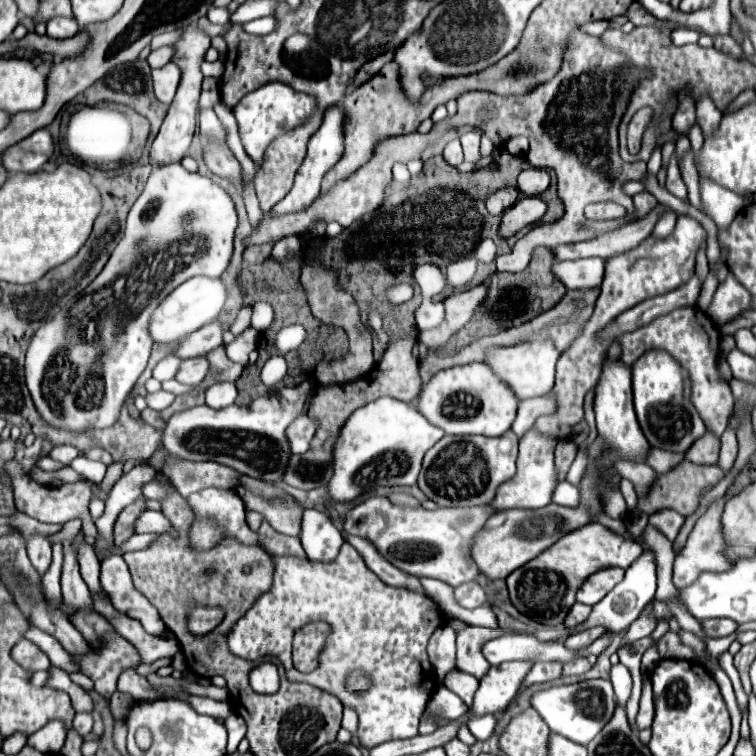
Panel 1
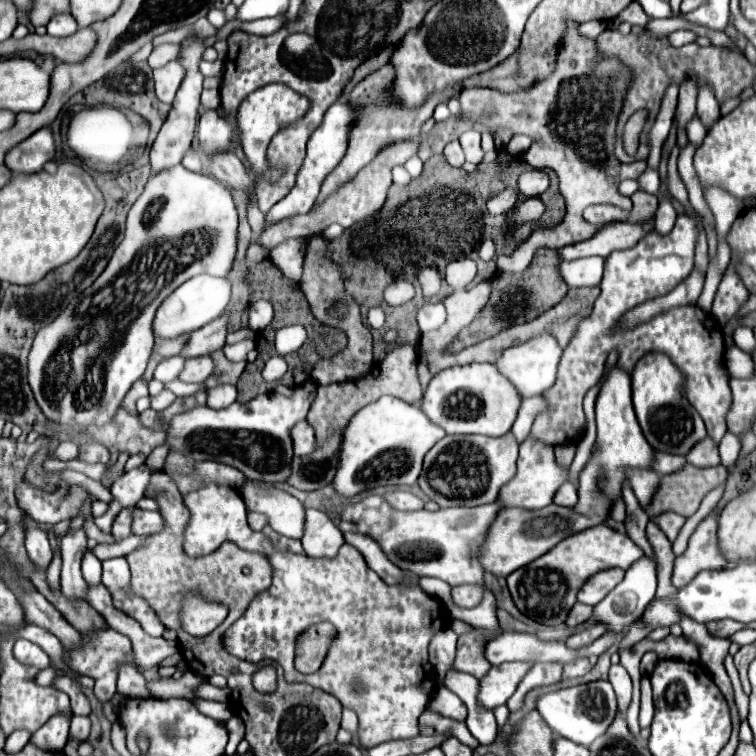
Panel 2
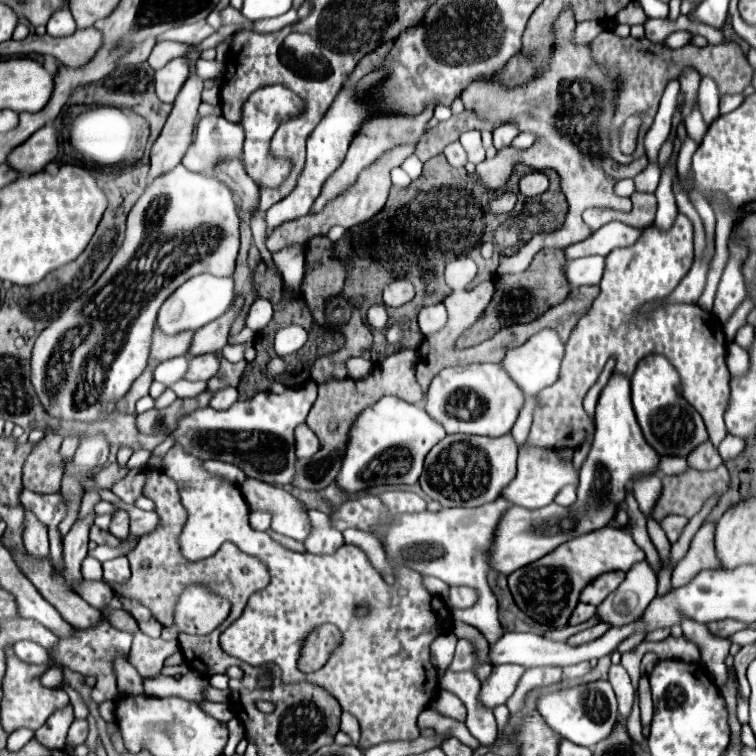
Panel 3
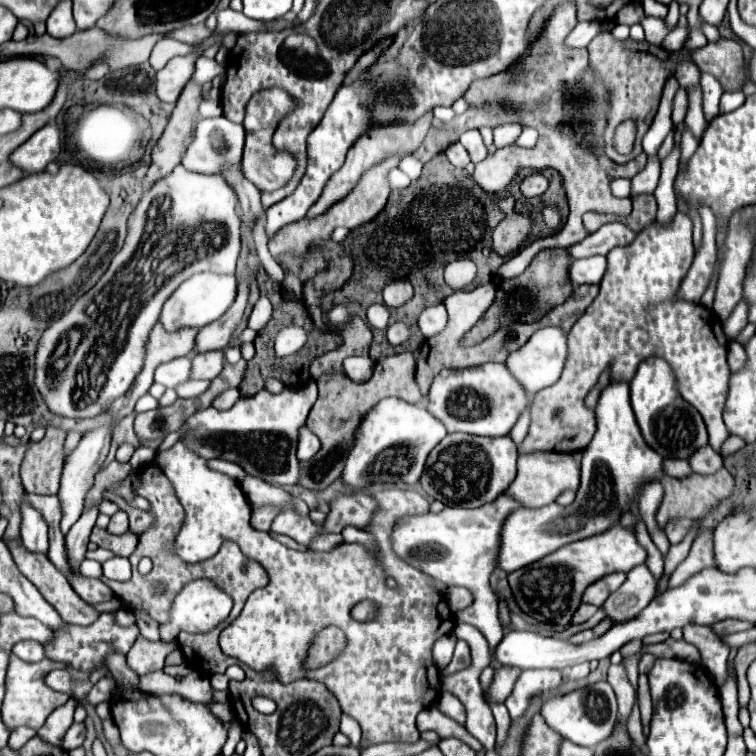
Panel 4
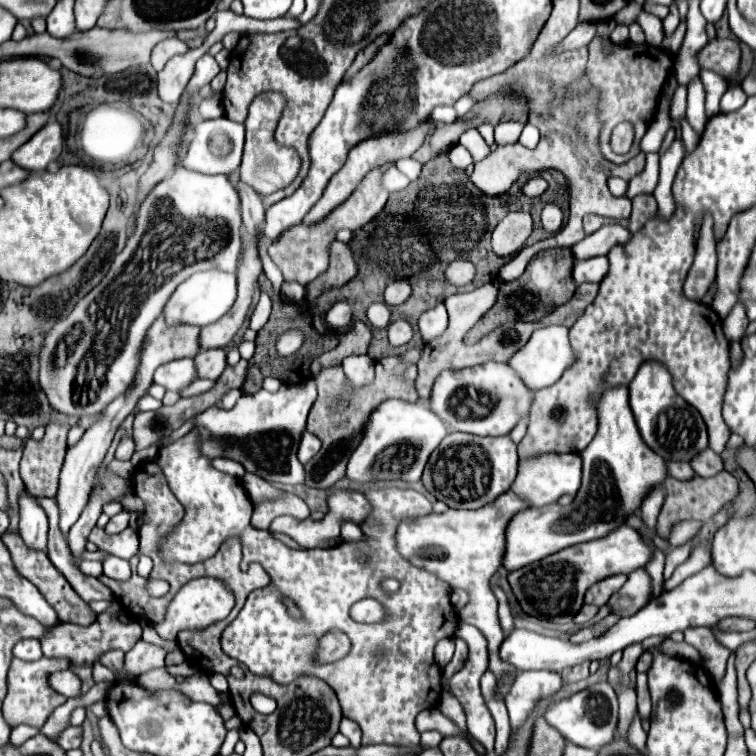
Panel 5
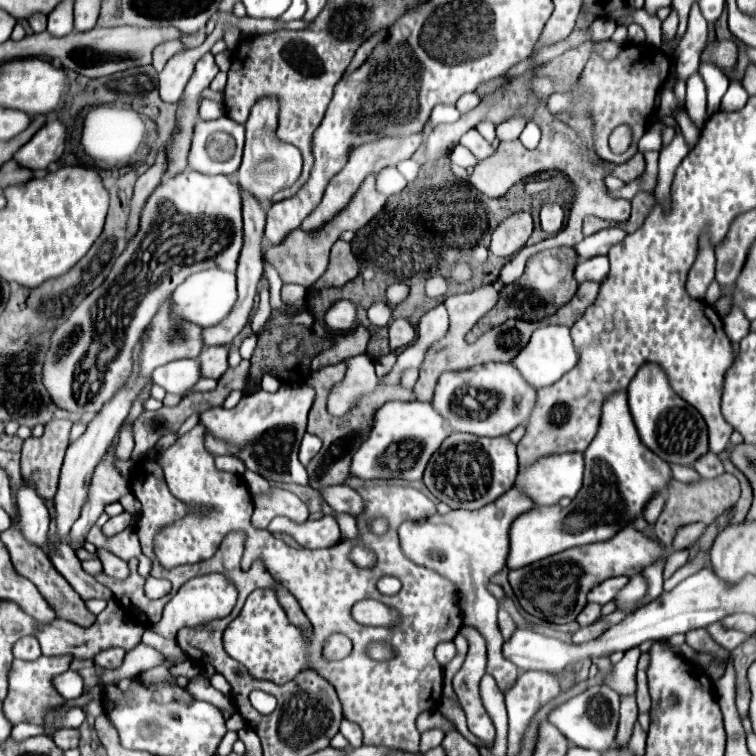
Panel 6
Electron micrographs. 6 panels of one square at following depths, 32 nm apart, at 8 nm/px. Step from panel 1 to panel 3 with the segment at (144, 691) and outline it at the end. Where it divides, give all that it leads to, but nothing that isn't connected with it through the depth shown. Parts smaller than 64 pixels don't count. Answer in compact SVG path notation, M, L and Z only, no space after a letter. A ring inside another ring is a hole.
M114 658L114 674L118 678L118 690L128 694L144 694L142 676L128 664L126 658Z

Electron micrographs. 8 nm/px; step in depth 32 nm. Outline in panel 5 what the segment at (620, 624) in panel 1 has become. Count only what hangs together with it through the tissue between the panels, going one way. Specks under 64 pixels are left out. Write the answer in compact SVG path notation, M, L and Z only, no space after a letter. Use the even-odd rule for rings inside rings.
M644 568L632 572L628 576L628 582L608 600L614 614L620 616L632 616L636 614L650 598L650 576Z

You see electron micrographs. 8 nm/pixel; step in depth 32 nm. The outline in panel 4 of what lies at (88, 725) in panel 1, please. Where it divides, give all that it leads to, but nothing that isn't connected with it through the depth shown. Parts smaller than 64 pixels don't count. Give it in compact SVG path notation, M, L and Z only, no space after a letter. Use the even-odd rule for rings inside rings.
M72 724L62 738L62 748L72 750L82 746L82 742L84 742L84 724Z

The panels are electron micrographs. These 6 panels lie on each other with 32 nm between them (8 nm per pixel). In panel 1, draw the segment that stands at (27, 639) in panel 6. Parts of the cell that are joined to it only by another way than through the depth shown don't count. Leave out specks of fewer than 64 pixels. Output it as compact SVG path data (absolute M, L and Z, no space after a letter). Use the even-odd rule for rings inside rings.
M22 638L14 648L12 648L12 658L24 666L26 670L48 670L50 668L50 660L48 656L30 640Z

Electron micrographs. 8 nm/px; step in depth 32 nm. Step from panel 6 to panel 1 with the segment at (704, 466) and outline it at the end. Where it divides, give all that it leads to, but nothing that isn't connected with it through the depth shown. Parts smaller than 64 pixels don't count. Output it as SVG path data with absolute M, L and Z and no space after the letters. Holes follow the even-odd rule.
M706 432L700 440L696 440L692 444L692 448L686 452L686 458L694 464L718 464L718 450L720 450L720 440L716 436L712 436L710 432Z

